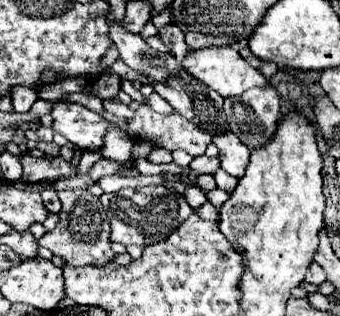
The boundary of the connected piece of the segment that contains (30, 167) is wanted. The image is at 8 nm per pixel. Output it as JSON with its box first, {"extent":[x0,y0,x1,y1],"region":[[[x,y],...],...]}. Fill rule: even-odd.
{"extent":[20,155,72,183],"region":[[[20,155],[20,163],[24,165],[24,173],[22,173],[22,183],[42,183],[42,181],[54,181],[60,177],[66,177],[72,173],[72,165],[70,161],[64,161],[60,157],[52,159],[52,161],[44,161],[38,157],[30,157],[30,155]]]}

